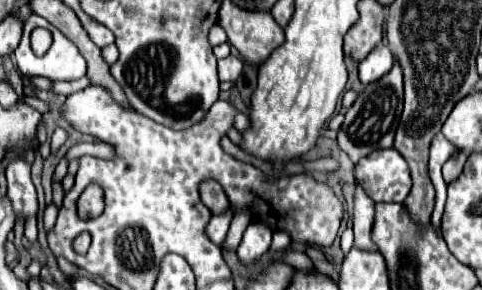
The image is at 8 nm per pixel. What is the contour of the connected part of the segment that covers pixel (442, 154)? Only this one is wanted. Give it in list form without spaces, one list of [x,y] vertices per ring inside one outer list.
[[[443,134],[435,136],[433,144],[431,144],[431,158],[429,158],[429,176],[431,176],[431,182],[437,190],[437,198],[435,198],[435,210],[433,210],[433,216],[431,216],[431,224],[433,228],[439,232],[441,228],[441,214],[443,214],[443,206],[445,206],[445,180],[441,176],[441,166],[443,162],[453,154],[457,152],[453,144],[449,144],[445,140]]]

